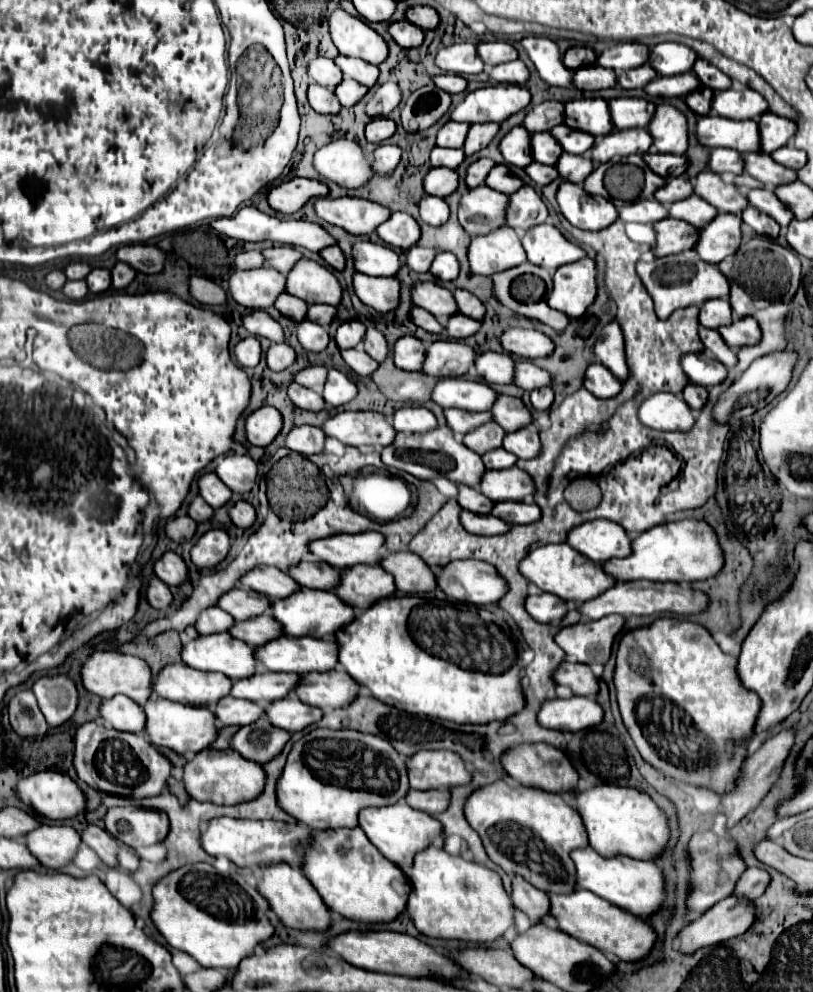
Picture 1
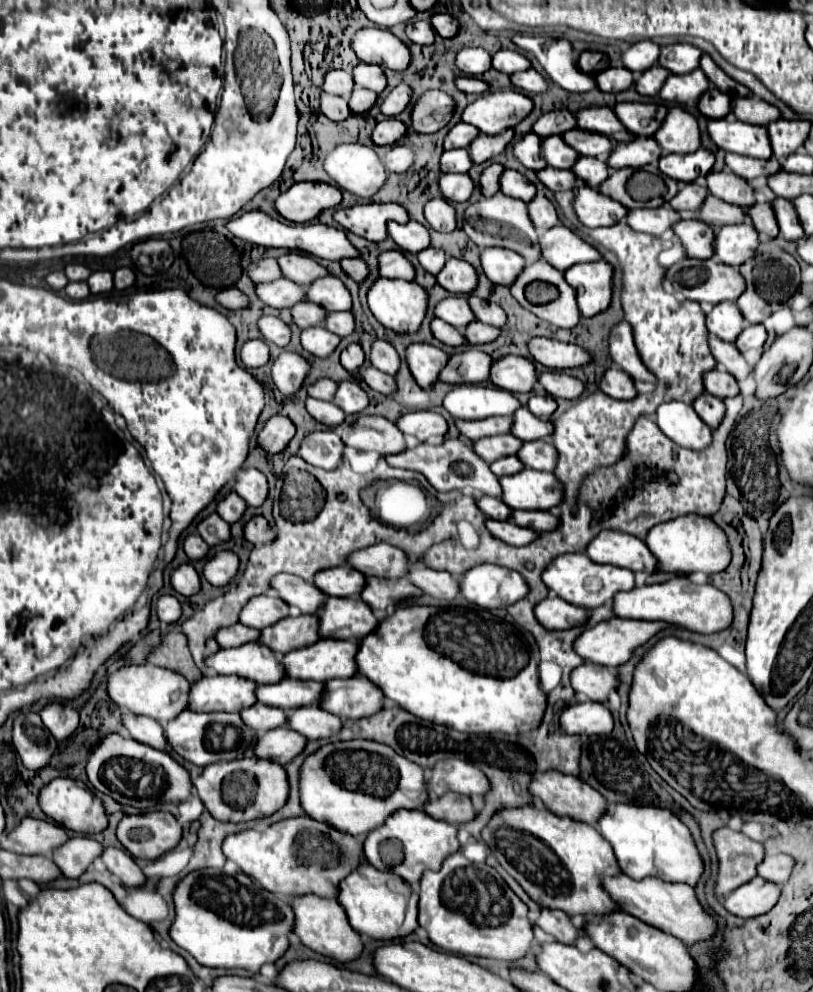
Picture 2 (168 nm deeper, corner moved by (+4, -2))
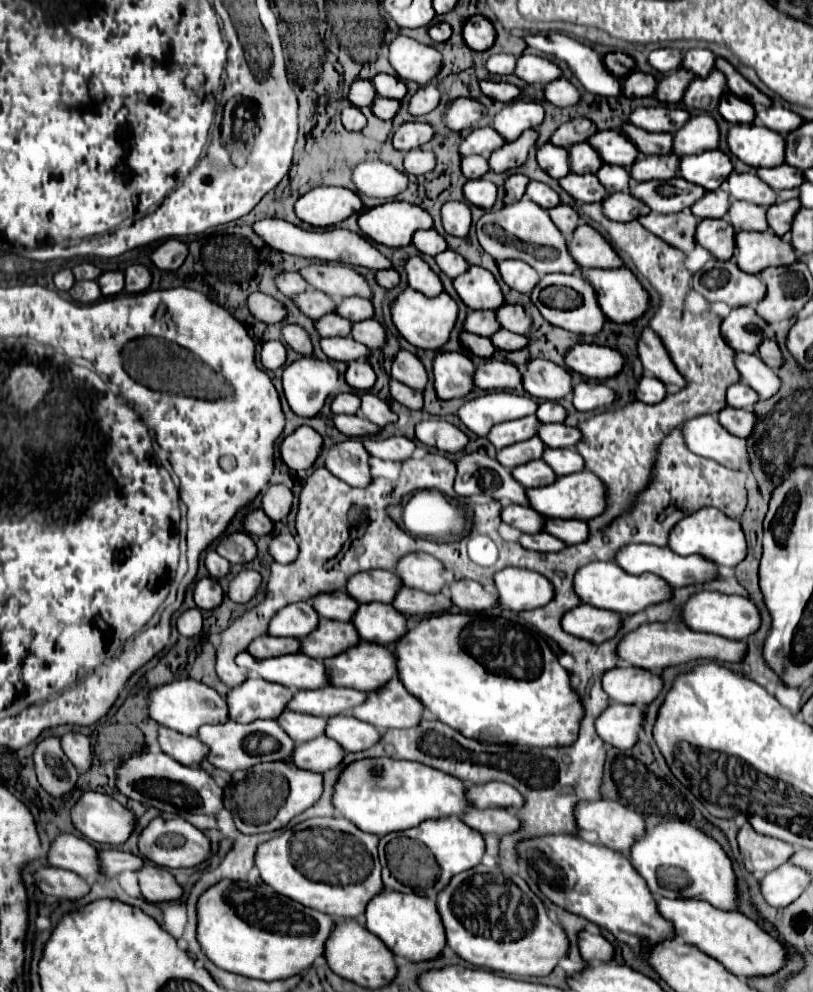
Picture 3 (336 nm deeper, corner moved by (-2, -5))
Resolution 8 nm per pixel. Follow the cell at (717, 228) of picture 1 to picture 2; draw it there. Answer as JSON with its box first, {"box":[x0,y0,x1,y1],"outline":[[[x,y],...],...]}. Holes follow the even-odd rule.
{"box":[713,223,757,265],"outline":[[[751,223],[723,225],[715,231],[713,251],[715,257],[725,265],[741,265],[749,257],[757,255],[757,231]]]}

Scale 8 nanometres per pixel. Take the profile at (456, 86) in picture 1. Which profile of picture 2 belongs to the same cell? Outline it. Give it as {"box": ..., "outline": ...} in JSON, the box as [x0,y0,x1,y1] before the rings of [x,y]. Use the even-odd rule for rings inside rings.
{"box":[455,77,489,93],"outline":[[[457,77],[455,85],[463,93],[485,93],[485,91],[489,91],[489,85],[481,79],[475,79],[475,77]]]}

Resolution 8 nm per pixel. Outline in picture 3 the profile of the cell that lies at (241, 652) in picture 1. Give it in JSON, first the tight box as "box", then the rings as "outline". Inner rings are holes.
{"box":[255,654,329,692],"outline":[[[285,654],[261,660],[255,668],[255,674],[265,680],[283,684],[295,692],[323,688],[329,684],[329,680],[325,680],[325,668],[321,668],[321,660],[305,654]]]}

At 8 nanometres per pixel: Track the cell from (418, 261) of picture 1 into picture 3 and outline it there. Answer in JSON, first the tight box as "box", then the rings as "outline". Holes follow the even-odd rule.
{"box":[435,250,469,278],"outline":[[[445,250],[445,252],[437,254],[435,260],[437,260],[439,268],[441,268],[449,278],[457,278],[457,276],[461,276],[461,274],[465,274],[465,272],[469,270],[469,262],[463,260],[463,256],[457,254],[457,252],[453,252],[453,250]]]}

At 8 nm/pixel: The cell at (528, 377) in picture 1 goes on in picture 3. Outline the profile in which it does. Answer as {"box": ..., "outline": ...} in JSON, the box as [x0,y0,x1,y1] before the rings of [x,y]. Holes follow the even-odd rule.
{"box":[573,382,619,412],"outline":[[[595,382],[575,384],[575,390],[573,390],[573,406],[581,412],[593,412],[597,408],[611,406],[617,398],[619,396],[611,388]]]}

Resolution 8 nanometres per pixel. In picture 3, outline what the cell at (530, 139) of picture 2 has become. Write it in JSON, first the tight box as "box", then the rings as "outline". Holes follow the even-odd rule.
{"box":[537,142,569,180],"outline":[[[551,142],[537,150],[539,166],[555,180],[569,174],[569,152],[565,148],[557,148]]]}

